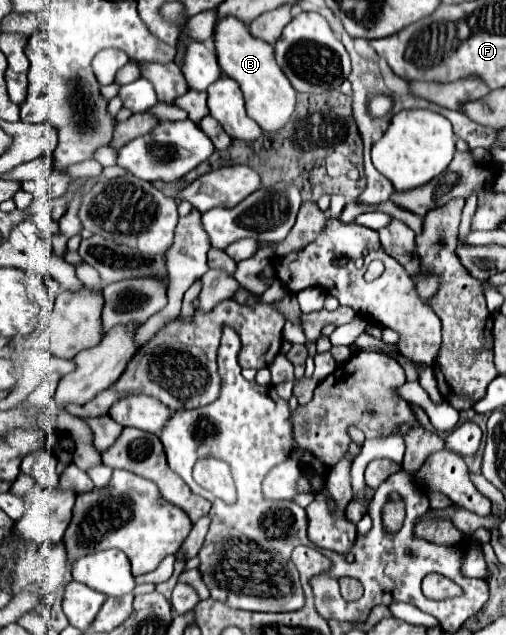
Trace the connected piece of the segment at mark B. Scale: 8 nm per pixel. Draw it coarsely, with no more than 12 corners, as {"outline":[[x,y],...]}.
{"outline":[[236,16],[214,26],[222,72],[264,132],[284,128],[296,92],[274,48]]}

